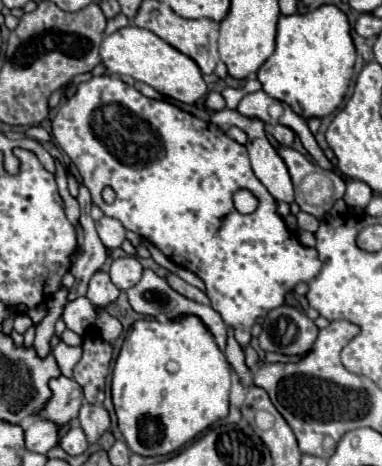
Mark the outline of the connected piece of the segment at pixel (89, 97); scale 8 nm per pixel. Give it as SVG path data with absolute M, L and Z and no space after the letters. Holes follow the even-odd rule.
M102 75L80 83L76 95L58 109L52 121L52 137L72 159L84 187L92 195L92 203L98 205L104 215L118 219L124 229L148 239L170 261L196 273L206 283L206 295L212 307L222 315L224 323L234 329L240 347L248 347L252 339L250 329L258 317L280 307L284 295L292 291L298 281L308 283L320 271L316 249L300 245L298 237L286 229L282 217L276 213L276 201L256 179L246 147L230 139L210 121L202 121L170 101L148 99L120 77ZM104 187L112 187L116 193L112 205L102 201ZM238 189L248 189L258 197L260 205L254 213L240 215L234 209L232 195Z

